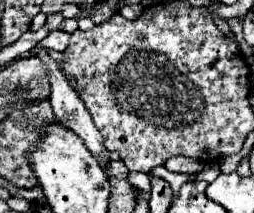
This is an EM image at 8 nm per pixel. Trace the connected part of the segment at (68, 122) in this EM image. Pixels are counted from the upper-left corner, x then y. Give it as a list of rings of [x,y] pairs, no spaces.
[[[36,46],[34,50],[36,50],[38,58],[50,70],[50,82],[52,82],[50,106],[52,106],[54,118],[60,124],[64,124],[66,128],[74,130],[84,140],[84,144],[92,152],[92,156],[96,156],[100,166],[106,166],[108,164],[108,150],[104,150],[104,140],[100,138],[100,132],[96,130],[86,106],[80,102],[78,94],[72,90],[72,86],[68,84],[68,80],[62,74],[62,70],[58,70],[58,62],[48,56],[46,48]]]

